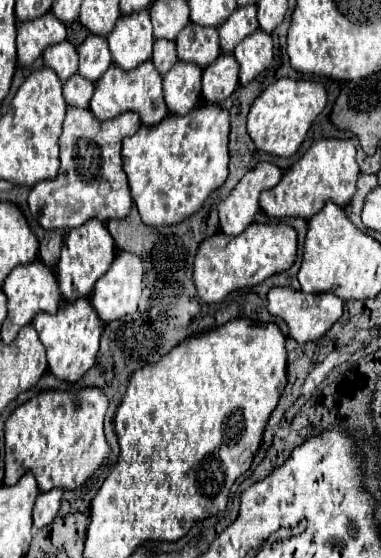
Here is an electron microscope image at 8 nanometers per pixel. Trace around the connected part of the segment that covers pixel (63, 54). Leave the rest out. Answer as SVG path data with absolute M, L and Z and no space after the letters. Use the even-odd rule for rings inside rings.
M60 42L52 48L44 50L44 64L52 68L62 82L66 82L70 76L78 72L78 56L76 48L70 42Z

